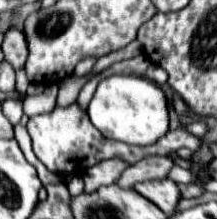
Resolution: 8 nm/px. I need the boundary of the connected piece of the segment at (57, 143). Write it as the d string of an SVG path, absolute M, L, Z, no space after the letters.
M71 104L69 108L59 108L57 106L51 114L31 116L29 122L27 122L27 130L29 130L29 136L33 140L35 156L51 172L57 172L57 174L75 172L75 168L77 170L87 170L87 168L95 166L97 162L107 160L107 158L115 158L115 156L127 160L129 164L135 164L135 162L139 162L141 158L145 158L149 154L165 154L167 156L169 152L173 152L177 148L183 148L183 146L189 146L193 150L201 148L201 140L193 138L191 134L187 134L181 128L169 130L157 144L151 144L151 146L129 146L129 144L123 144L123 142L117 142L117 140L103 138L103 134L97 128L93 128L93 124L89 122L89 116L77 104Z

